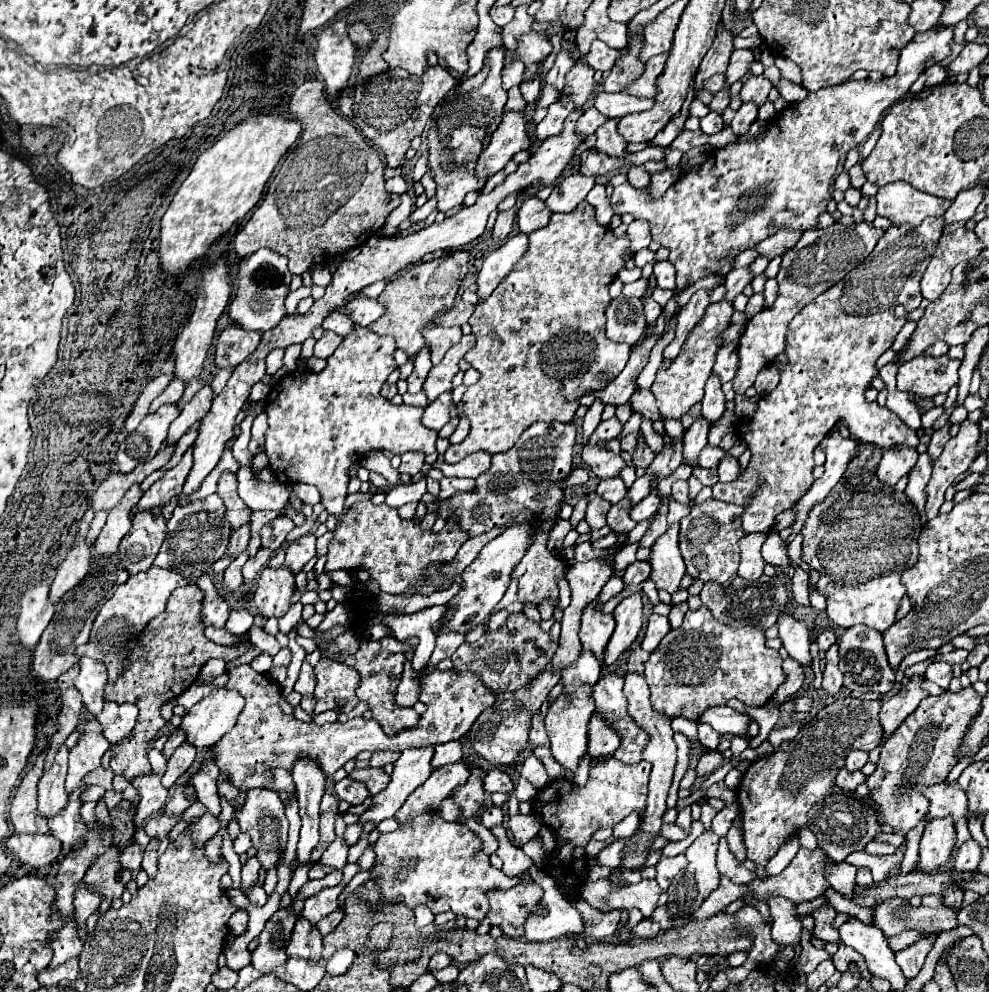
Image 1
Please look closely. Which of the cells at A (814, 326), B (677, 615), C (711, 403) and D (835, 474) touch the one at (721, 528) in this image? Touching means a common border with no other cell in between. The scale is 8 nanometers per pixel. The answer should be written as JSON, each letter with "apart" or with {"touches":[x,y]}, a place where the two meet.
{"A":{"touches":[735,504]},"B":"apart","C":"apart","D":"apart"}

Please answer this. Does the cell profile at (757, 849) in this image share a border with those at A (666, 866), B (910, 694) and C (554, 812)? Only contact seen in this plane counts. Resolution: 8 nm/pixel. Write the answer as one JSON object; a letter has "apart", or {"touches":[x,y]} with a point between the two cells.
{"A":"apart","B":{"touches":[880,722]},"C":"apart"}

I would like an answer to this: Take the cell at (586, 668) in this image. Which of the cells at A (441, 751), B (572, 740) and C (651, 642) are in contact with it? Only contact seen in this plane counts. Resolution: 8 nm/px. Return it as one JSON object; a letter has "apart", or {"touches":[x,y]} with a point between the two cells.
{"A":"apart","B":{"touches":[578,687]},"C":"apart"}

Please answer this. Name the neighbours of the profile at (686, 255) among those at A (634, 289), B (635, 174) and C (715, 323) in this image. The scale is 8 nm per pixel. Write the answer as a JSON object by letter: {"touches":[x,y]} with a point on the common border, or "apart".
{"A":"apart","B":{"touches":[637,187]},"C":"apart"}

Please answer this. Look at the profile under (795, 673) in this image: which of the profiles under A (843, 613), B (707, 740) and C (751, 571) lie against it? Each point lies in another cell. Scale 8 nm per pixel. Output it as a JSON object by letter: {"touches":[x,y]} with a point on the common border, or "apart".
{"A":"apart","B":"apart","C":"apart"}

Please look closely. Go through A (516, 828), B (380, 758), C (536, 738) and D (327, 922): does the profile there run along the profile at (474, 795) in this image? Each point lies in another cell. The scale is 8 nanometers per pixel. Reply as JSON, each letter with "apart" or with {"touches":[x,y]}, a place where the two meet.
{"A":"apart","B":"apart","C":"apart","D":"apart"}

